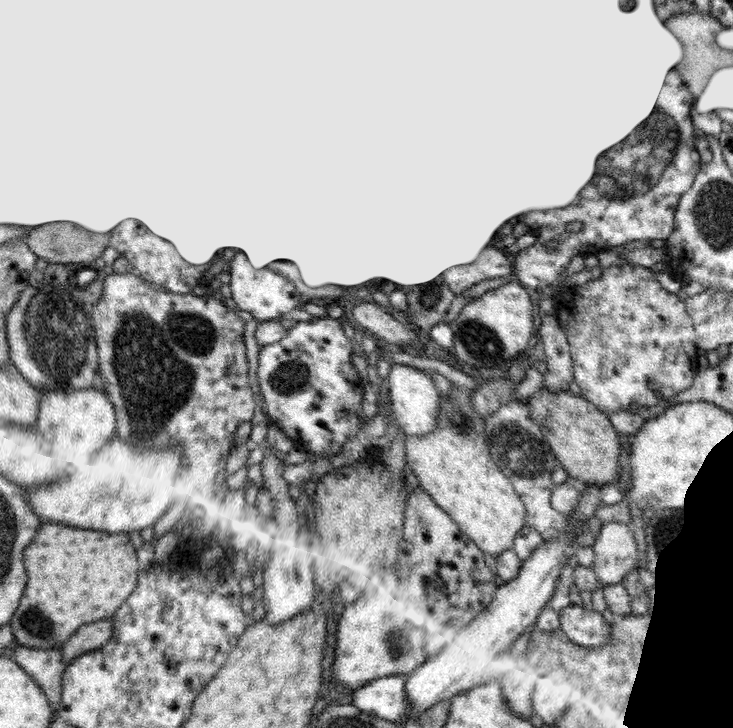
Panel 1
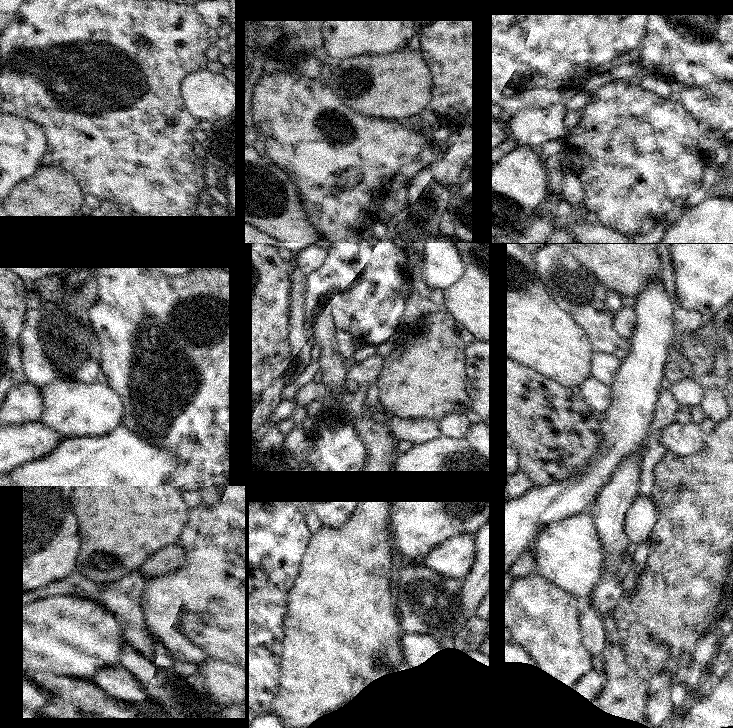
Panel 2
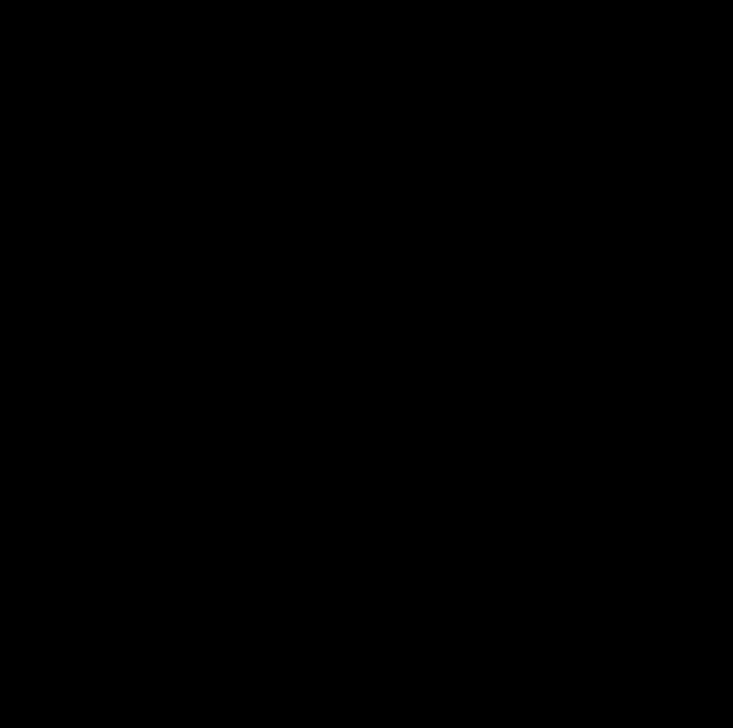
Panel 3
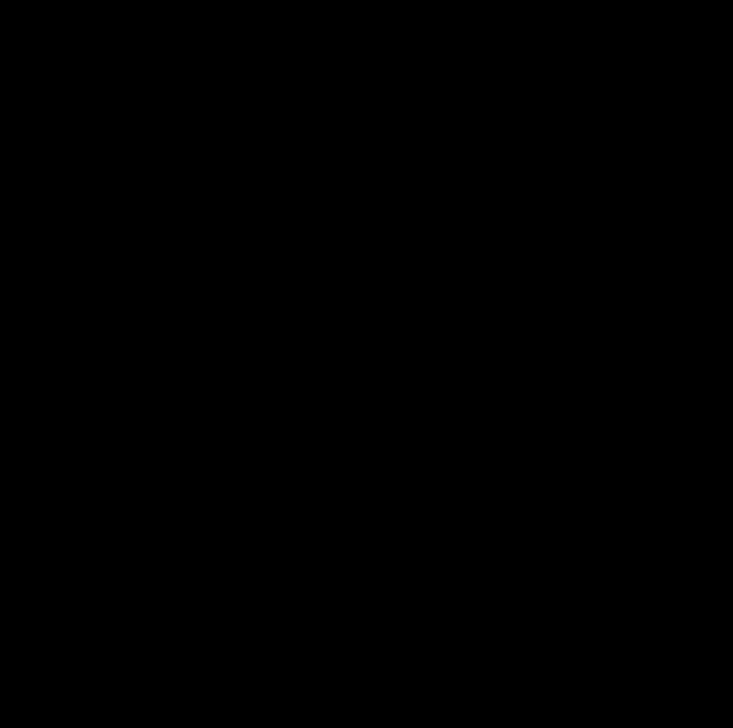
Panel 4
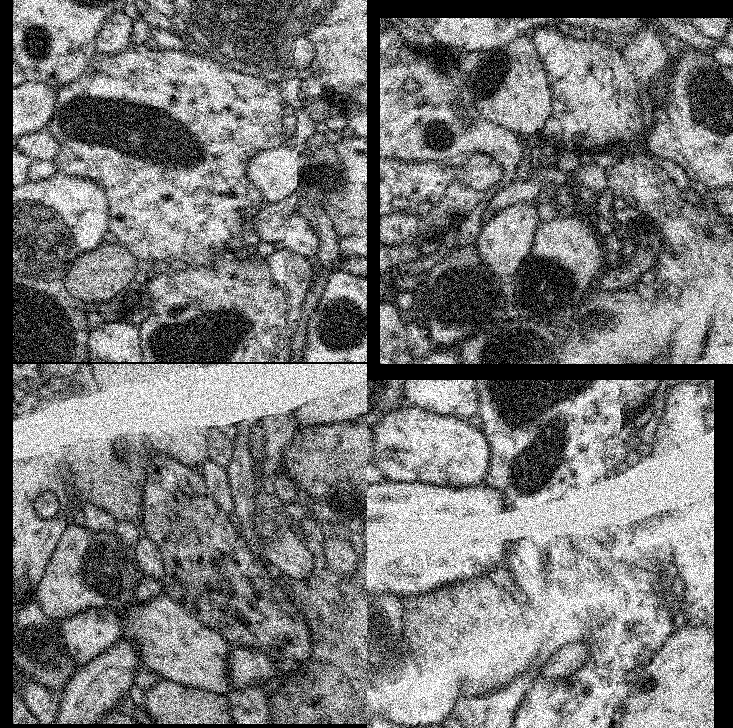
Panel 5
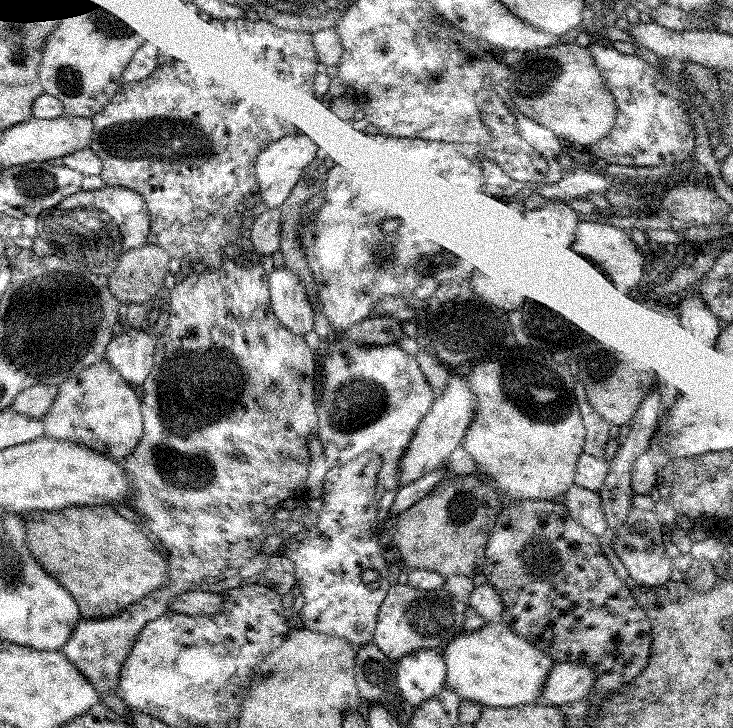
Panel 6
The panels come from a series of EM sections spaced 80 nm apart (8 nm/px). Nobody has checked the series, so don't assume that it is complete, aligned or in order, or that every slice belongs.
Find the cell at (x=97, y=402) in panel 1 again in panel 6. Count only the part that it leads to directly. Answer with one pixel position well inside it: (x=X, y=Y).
(x=95, y=406)

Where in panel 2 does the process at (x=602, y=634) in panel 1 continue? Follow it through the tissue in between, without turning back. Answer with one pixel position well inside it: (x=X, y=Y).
(x=684, y=439)

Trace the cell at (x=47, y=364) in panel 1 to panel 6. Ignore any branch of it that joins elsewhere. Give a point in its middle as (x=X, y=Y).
(x=135, y=355)

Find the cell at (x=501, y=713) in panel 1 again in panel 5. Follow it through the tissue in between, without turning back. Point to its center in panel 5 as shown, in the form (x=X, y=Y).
(x=173, y=643)

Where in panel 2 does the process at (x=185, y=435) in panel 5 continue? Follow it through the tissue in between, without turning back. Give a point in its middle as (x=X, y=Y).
(x=513, y=318)

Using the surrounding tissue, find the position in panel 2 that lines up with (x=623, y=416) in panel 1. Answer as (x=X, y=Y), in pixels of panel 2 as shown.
(x=648, y=232)

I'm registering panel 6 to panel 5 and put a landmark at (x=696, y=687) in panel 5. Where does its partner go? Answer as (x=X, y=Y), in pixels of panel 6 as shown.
(x=318, y=679)

